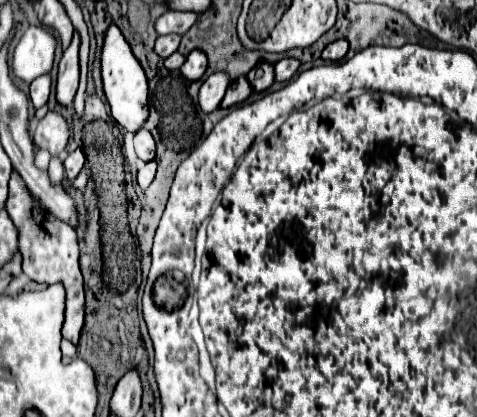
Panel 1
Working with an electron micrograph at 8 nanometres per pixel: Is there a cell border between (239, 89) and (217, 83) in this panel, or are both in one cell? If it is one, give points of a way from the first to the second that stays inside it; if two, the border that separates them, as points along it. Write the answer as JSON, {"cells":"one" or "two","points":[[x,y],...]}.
{"cells":"two","points":[[220,107],[220,104],[222,103],[224,96],[226,95],[228,86],[230,85],[231,81]]}

